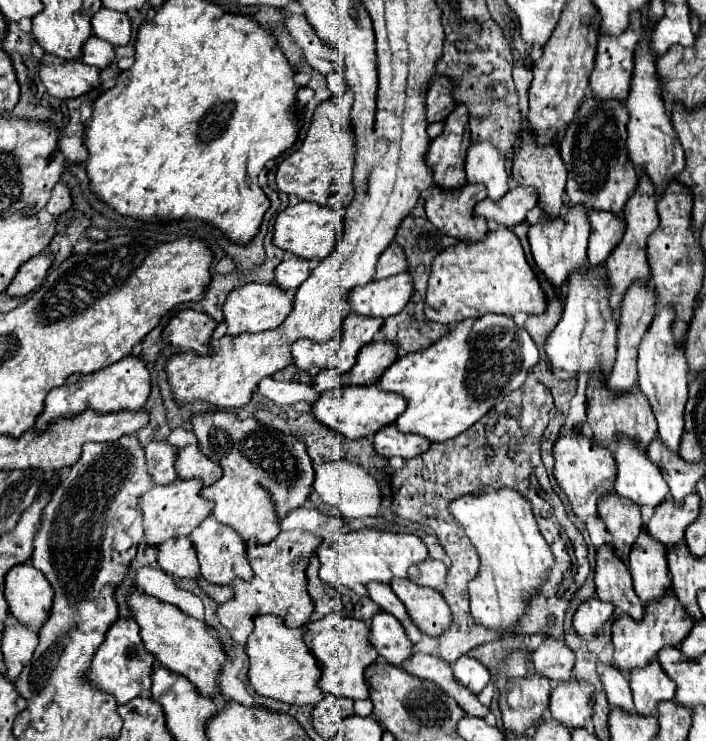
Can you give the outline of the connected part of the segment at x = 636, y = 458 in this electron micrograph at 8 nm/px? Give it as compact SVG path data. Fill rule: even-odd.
M617 435L615 461L615 491L621 497L631 499L639 507L657 507L669 497L669 487L663 481L659 467L649 459L647 449L637 447L627 435Z

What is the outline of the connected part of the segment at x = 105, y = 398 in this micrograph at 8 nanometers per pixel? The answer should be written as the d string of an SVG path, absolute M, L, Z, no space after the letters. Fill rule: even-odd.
M127 355L117 363L93 371L89 375L71 375L65 385L53 389L45 399L45 411L39 415L35 429L43 431L49 423L59 417L81 413L87 407L99 413L113 413L113 411L137 411L145 405L151 391L151 375L147 369L147 361L141 355Z

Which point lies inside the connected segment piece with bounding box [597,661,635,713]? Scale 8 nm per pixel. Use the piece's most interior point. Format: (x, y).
(618, 691)

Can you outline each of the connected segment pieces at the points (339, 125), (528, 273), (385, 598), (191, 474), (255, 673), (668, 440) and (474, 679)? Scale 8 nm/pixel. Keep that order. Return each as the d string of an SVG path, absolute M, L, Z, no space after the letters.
M345 91L339 97L329 97L319 103L313 115L313 123L307 131L303 145L291 153L277 167L277 185L287 195L297 195L301 201L315 201L319 205L331 205L347 209L353 199L353 159L355 159L355 133L351 127L353 93Z
M497 227L493 231L487 231L483 243L459 241L457 245L447 247L433 259L427 297L425 297L425 315L429 321L451 325L451 323L459 323L465 317L481 317L485 313L515 315L519 311L525 311L529 315L535 315L535 313L543 313L545 309L547 309L547 297L539 285L535 271L529 267L525 259L517 235L509 227Z
M369 583L367 593L369 593L369 597L371 597L385 613L391 613L391 615L395 615L395 617L401 621L401 625L405 627L407 635L409 635L415 643L419 641L421 631L415 627L415 623L411 621L411 617L409 617L407 611L405 611L405 605L397 599L397 595L391 591L389 585L385 585L385 583Z
M189 445L179 449L175 469L179 479L201 479L203 485L213 485L223 475L221 467L215 461L207 459L201 453L199 445Z
M257 615L255 629L247 641L249 655L249 683L265 697L289 703L289 705L315 705L323 691L319 689L319 667L311 651L303 643L305 627L285 627L285 619L277 615Z
M661 307L647 329L641 345L639 345L639 379L637 385L645 393L651 403L653 415L659 423L659 435L673 453L679 451L679 439L683 435L683 413L687 403L687 383L689 383L689 367L685 359L685 341L677 341L673 337L673 307Z
M469 655L459 657L453 665L453 671L455 671L455 679L475 693L481 693L481 689L489 683L491 677L487 675L487 667Z

